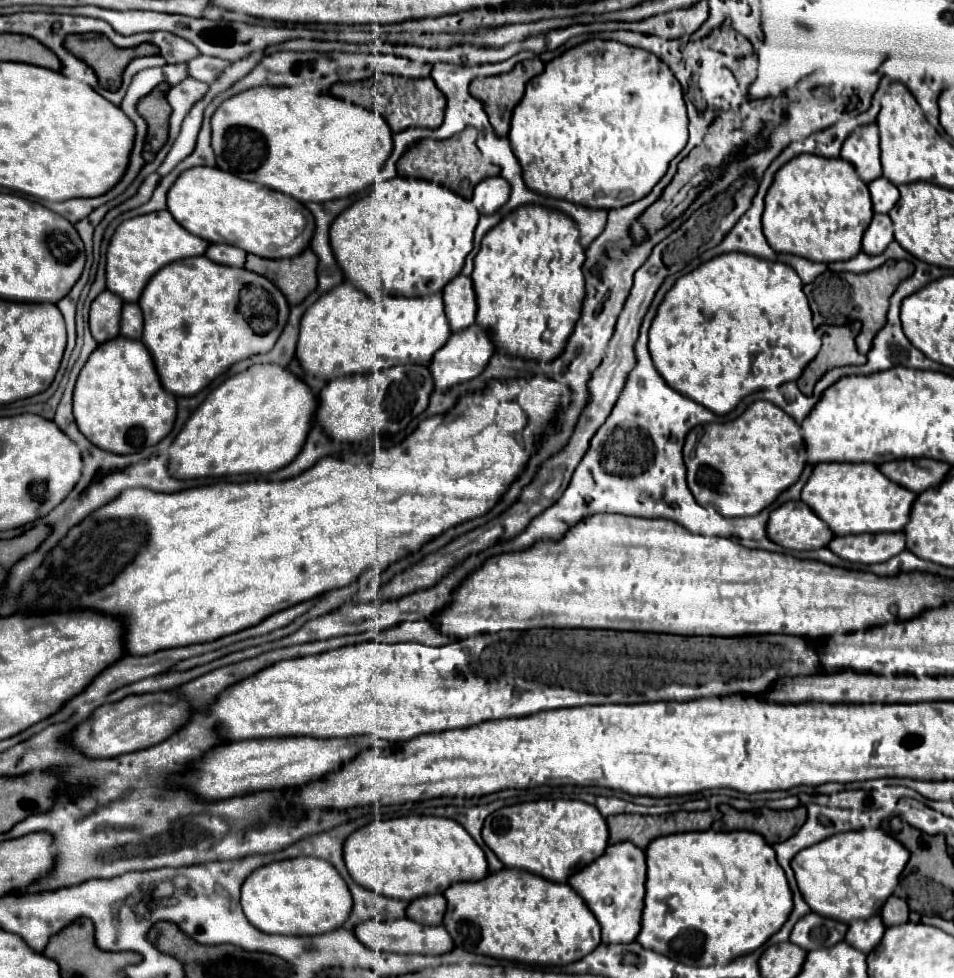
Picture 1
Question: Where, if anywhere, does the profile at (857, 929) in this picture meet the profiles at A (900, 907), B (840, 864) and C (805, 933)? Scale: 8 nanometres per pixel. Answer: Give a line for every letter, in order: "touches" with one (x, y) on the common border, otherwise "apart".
A: touches (882, 920)
B: touches (863, 917)
C: touches (846, 932)

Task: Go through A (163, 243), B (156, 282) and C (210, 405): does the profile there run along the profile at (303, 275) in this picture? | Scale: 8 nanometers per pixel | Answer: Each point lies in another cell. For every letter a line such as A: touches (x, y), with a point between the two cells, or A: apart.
A: apart
B: touches (271, 282)
C: apart

